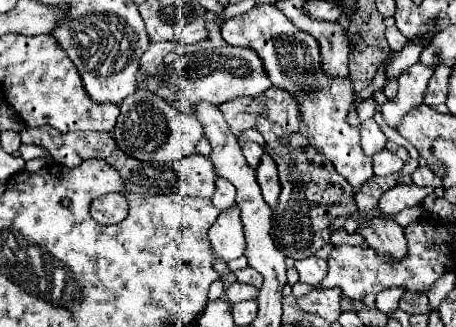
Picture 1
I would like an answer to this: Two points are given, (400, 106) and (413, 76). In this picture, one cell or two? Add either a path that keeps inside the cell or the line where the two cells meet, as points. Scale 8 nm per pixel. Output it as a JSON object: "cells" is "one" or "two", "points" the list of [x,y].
{"cells":"one","points":[[406,91]]}

